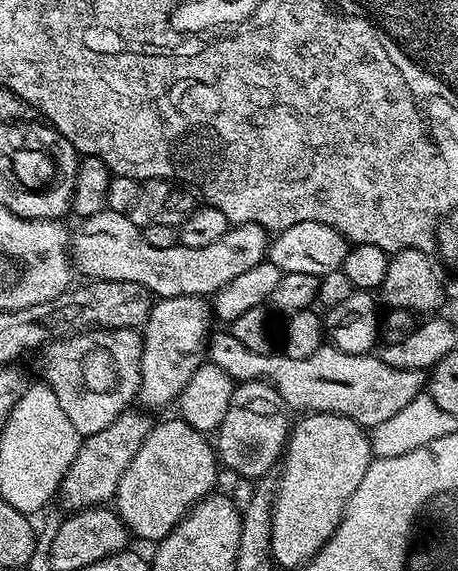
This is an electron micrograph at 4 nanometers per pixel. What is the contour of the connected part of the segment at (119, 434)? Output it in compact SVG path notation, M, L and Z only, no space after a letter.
M125 410L107 428L103 428L102 432L86 435L82 439L75 460L59 487L59 496L62 496L64 504L69 507L67 509L77 512L89 506L102 505L116 495L123 472L153 427L152 420L135 410Z

